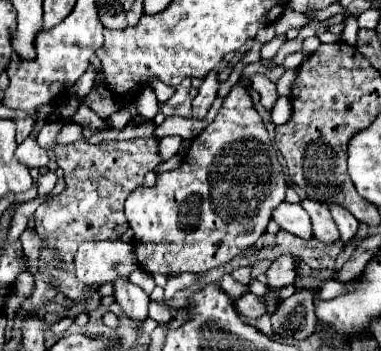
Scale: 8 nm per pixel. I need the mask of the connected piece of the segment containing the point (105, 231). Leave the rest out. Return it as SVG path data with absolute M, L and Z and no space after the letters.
M132 138L132 140L106 140L100 144L74 142L56 146L58 166L64 170L66 188L50 202L40 204L34 222L38 236L56 250L58 270L66 270L74 264L76 248L82 242L120 240L126 232L124 200L136 188L144 184L144 176L154 170L160 162L158 142L154 138Z

